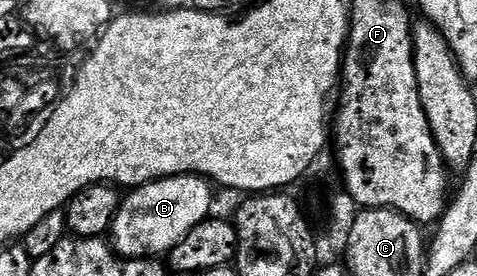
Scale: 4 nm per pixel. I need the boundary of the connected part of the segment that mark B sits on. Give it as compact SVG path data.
M186 173L157 179L136 187L122 200L109 232L109 242L121 259L166 256L197 224L208 218L212 184L206 178Z

